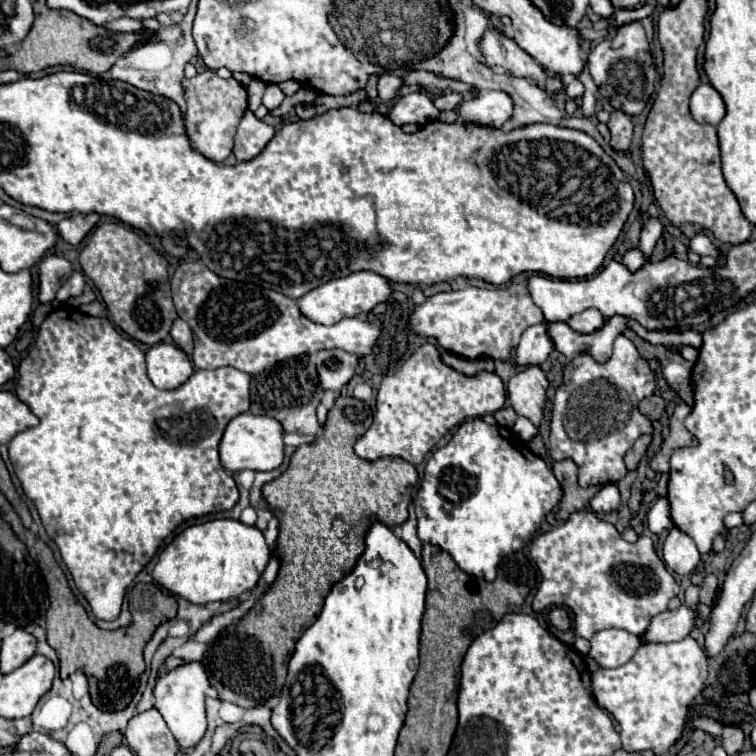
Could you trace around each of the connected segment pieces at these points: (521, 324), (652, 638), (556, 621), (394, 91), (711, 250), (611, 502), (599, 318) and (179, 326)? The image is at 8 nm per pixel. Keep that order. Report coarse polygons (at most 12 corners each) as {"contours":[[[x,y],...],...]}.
{"contours":[[[524,282],[416,306],[410,330],[468,360],[508,362],[544,316]],[[686,588],[680,610],[652,618],[642,642],[678,642],[696,620],[698,588]],[[560,606],[548,612],[550,624],[558,630],[570,630],[568,610]],[[382,74],[378,92],[384,102],[396,98],[404,78]],[[698,232],[690,238],[690,250],[718,256],[712,240],[706,232]],[[606,484],[590,500],[594,512],[612,512],[620,506],[616,484]],[[596,308],[578,312],[568,320],[576,332],[592,332],[604,324]],[[182,318],[172,324],[174,342],[190,356],[194,350],[190,326]]]}

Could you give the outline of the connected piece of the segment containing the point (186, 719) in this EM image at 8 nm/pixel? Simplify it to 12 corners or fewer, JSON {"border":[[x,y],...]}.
{"border":[[198,660],[166,672],[154,688],[156,708],[180,746],[206,732]]}

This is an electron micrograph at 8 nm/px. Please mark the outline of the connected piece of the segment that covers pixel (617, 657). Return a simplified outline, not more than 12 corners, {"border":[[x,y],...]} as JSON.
{"border":[[610,628],[592,638],[588,656],[602,668],[618,668],[642,642],[626,630]]}

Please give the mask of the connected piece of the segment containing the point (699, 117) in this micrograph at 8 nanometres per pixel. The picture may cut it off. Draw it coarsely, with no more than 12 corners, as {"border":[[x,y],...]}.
{"border":[[710,84],[690,98],[698,124],[716,126],[726,114],[724,100]]}

